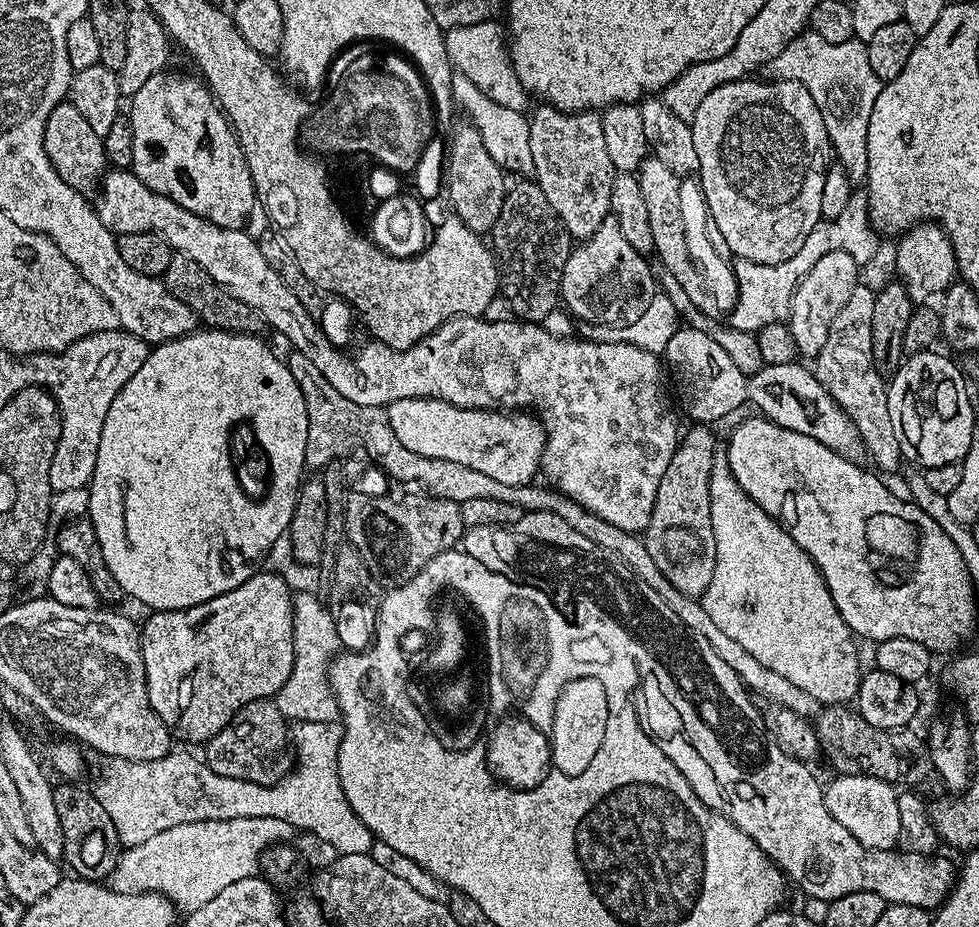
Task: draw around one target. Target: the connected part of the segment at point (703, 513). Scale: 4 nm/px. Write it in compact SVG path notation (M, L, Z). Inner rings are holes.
M692 426L679 437L676 453L658 482L658 498L642 539L658 570L682 594L703 597L716 565L716 543L710 522L710 474L718 459L716 436L708 426Z

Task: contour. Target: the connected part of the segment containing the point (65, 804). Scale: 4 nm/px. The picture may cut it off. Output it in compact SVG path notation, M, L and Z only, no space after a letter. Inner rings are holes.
M60 782L54 787L54 807L58 810L58 822L62 822L64 839L63 863L73 868L82 880L104 882L109 879L122 853L118 830L110 822L102 802L98 802L95 791L79 788L76 782Z

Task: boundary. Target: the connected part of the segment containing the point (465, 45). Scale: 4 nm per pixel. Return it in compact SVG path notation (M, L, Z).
M493 19L471 26L460 26L447 29L444 41L448 48L448 57L453 69L469 78L470 82L488 98L500 106L509 107L525 113L529 108L530 94L525 91L521 80L514 73L512 60L509 58L506 34L503 25Z

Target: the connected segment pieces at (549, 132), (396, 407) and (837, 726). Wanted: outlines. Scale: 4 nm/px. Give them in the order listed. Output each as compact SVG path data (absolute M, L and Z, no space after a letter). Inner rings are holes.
M541 103L536 113L531 113L530 154L534 154L534 180L539 184L546 202L554 206L564 229L572 235L573 241L588 240L598 226L611 213L611 188L614 169L610 162L610 150L606 150L606 137L602 134L602 122L595 111L564 112L550 104Z
M426 396L394 400L387 405L386 411L394 438L398 438L406 450L414 450L414 454L470 466L470 470L478 470L480 477L498 478L498 482L506 482L506 486L531 484L541 471L540 459L544 453L545 434L544 425L535 415L509 414L504 410L487 408L459 408L445 400L430 400Z
M829 705L825 707L814 720L816 736L820 739L820 747L823 755L828 755L828 760L837 769L839 775L845 776L870 776L885 780L886 783L893 786L916 786L919 780L924 780L930 776L930 749L927 739L923 735L920 736L913 730L908 728L897 728L895 732L890 730L882 730L870 726L870 722L866 722L866 718L862 718L860 713L853 710L847 705Z

